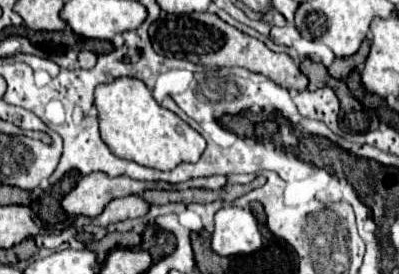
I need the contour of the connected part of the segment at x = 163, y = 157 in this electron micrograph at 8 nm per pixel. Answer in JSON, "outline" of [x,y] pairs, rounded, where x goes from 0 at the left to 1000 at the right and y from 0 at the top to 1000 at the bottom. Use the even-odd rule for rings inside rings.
{"outline":[[[313,277],[313,285],[288,285],[283,299],[268,299],[268,307],[248,307],[238,328],[238,387],[248,401],[253,496],[268,518],[268,533],[288,555],[288,569],[338,584],[353,606],[373,606],[393,620],[434,620],[454,591],[494,591],[519,533],[514,504],[494,474],[484,474],[469,445],[459,445],[429,401],[393,380],[378,328],[343,285]]]}

